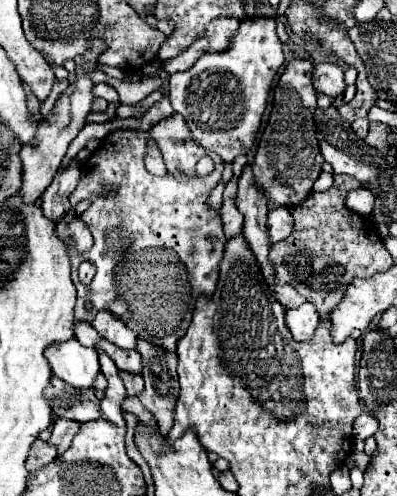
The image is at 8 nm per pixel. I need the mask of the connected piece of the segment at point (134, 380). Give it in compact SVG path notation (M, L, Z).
M121 372L121 380L123 380L129 396L137 396L137 394L143 390L143 376L141 376L141 374Z

